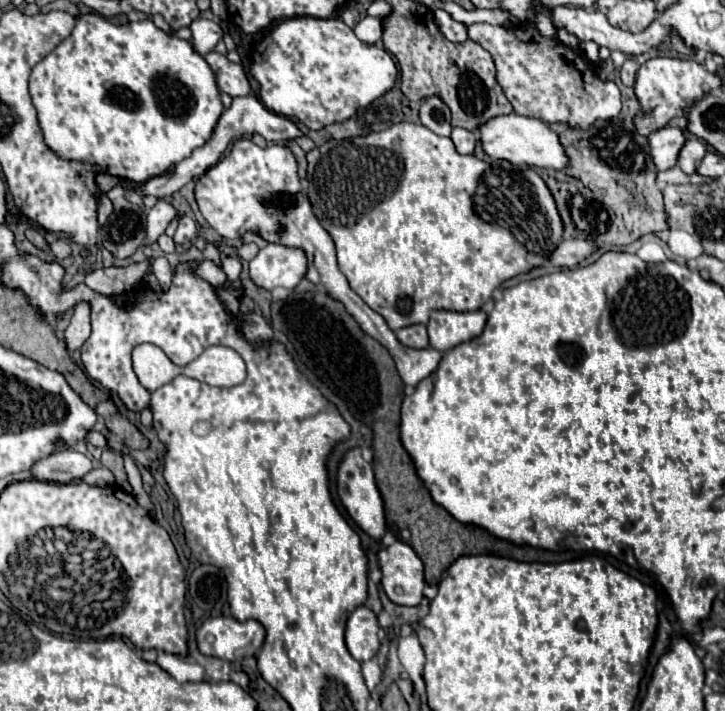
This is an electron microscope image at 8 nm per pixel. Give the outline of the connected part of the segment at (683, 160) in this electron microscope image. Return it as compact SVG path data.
M688 140L686 146L682 148L682 154L680 154L680 160L678 160L678 166L686 172L686 174L696 174L702 158L706 156L706 144L700 142L700 140Z

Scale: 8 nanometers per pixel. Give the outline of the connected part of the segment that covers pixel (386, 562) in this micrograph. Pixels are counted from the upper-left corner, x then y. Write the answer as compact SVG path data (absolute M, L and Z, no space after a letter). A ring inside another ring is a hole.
M394 542L392 546L380 550L382 568L382 588L394 604L418 606L424 598L424 568L416 552L404 544Z

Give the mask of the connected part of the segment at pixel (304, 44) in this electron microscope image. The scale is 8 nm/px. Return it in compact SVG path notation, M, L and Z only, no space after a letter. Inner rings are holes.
M290 18L276 24L272 32L256 46L250 74L260 84L260 100L268 110L294 118L310 130L322 130L330 124L346 122L358 108L366 108L374 100L388 94L398 80L398 70L392 56L376 44L360 42L352 28L348 28L340 18Z

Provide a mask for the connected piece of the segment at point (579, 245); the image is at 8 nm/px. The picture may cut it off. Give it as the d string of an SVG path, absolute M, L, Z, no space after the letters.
M564 240L562 246L558 246L558 250L554 250L550 260L554 262L554 266L574 268L582 260L586 260L592 254L592 250L596 250L596 248L598 246L594 240Z

